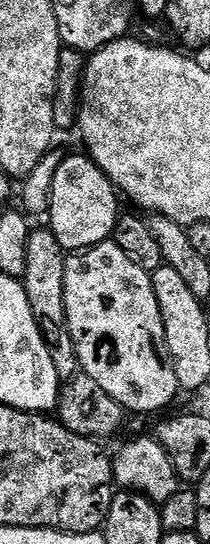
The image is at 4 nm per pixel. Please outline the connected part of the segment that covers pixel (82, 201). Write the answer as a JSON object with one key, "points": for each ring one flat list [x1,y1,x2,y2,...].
{"points":[[69,154,62,160,51,186,50,208,47,213,48,229,66,252,80,252,110,241,119,217,117,198,119,191,92,158,81,154]]}

